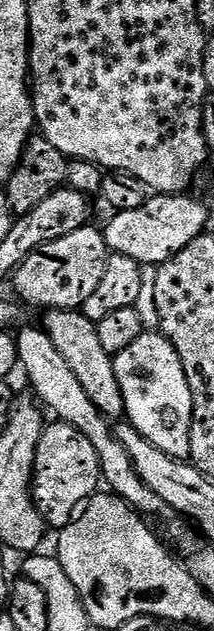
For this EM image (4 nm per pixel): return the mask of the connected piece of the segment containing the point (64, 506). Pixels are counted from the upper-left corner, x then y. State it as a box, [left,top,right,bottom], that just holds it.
[33,420,101,528]

